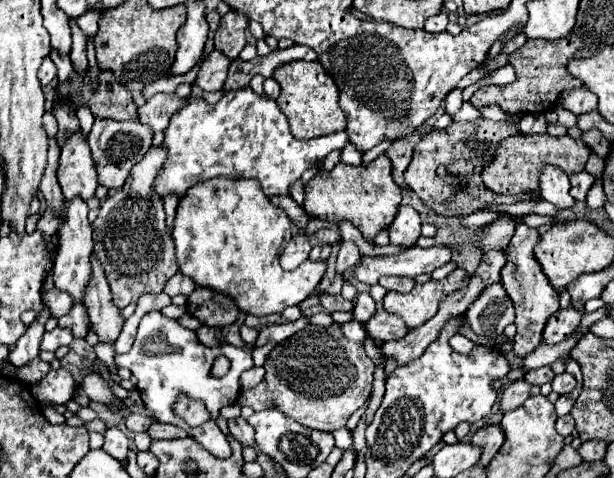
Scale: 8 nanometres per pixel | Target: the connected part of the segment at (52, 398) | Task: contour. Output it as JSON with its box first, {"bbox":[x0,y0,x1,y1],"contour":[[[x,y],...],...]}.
{"bbox":[34,369,76,405],"contour":[[[58,369],[58,371],[50,371],[40,381],[34,395],[38,401],[50,401],[50,403],[66,405],[72,399],[74,391],[76,391],[76,383],[74,383],[72,375],[66,369]]]}

